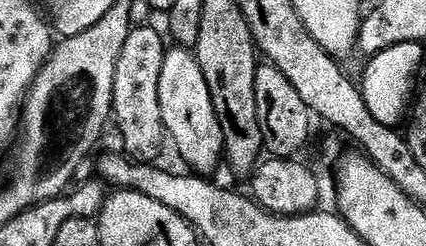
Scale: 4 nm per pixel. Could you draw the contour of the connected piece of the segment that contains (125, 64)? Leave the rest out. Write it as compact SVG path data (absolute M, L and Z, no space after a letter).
M149 24L132 27L125 46L118 58L117 72L114 80L113 118L124 142L122 149L128 157L136 162L154 163L161 152L163 140L167 133L162 122L159 104L159 78L167 51L159 31Z

